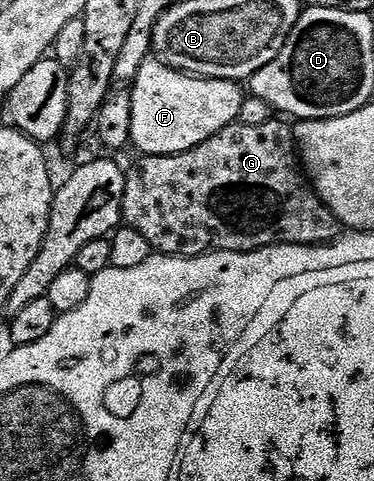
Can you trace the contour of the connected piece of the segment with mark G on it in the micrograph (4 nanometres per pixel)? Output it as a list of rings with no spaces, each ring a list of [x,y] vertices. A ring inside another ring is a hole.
[[[272,120],[265,124],[232,124],[226,126],[221,132],[209,136],[197,148],[189,148],[180,154],[148,154],[138,159],[135,171],[127,174],[125,184],[125,196],[123,197],[123,222],[128,226],[134,226],[145,240],[149,240],[152,251],[157,254],[168,254],[174,258],[196,258],[202,254],[213,254],[216,250],[221,252],[253,252],[266,246],[326,246],[328,242],[334,242],[341,234],[341,223],[337,216],[326,204],[319,199],[319,195],[309,185],[304,171],[301,169],[300,159],[297,157],[295,144],[295,131],[290,125]]]

